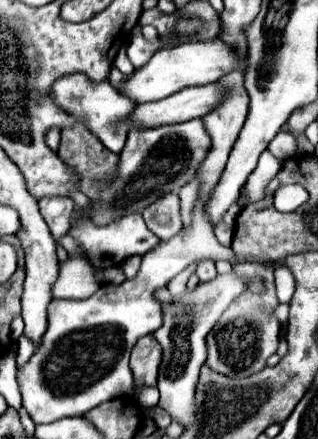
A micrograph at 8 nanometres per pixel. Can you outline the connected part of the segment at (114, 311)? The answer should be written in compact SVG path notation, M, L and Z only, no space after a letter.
M234 71L234 73L228 73L226 77L222 77L218 83L224 87L224 101L202 119L206 133L212 139L212 145L208 149L208 157L202 161L200 169L196 171L200 189L198 189L198 199L192 209L190 227L182 229L176 237L172 237L168 241L160 241L154 249L150 249L142 257L138 275L132 279L126 279L122 285L114 287L112 283L102 283L102 287L92 297L82 299L82 301L72 301L72 299L54 299L52 301L52 305L48 307L48 329L44 333L44 339L40 339L40 345L36 347L28 365L24 365L24 369L18 369L18 375L16 375L20 391L22 391L22 405L28 409L34 423L52 423L62 417L80 417L86 411L98 407L100 403L112 401L122 395L132 395L134 379L132 379L132 371L128 365L130 351L142 335L148 335L162 325L162 303L154 297L154 293L158 289L164 289L192 261L214 259L214 257L228 259L233 265L242 261L240 255L236 255L231 247L224 247L216 241L214 225L210 223L210 217L206 211L212 189L216 187L216 181L220 181L220 173L224 171L224 165L232 151L232 145L236 143L236 137L238 137L238 133L246 121L246 113L248 113L248 93L244 91L244 75L240 71Z

